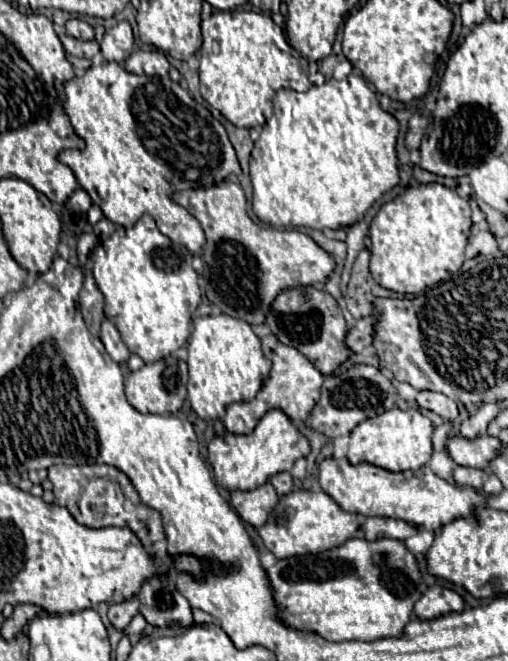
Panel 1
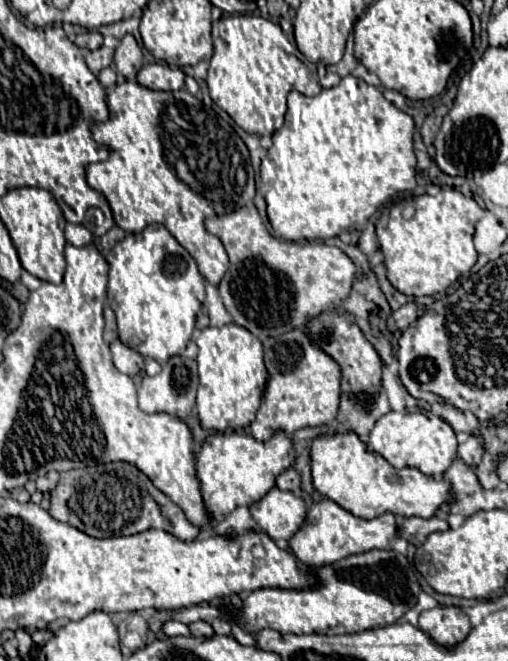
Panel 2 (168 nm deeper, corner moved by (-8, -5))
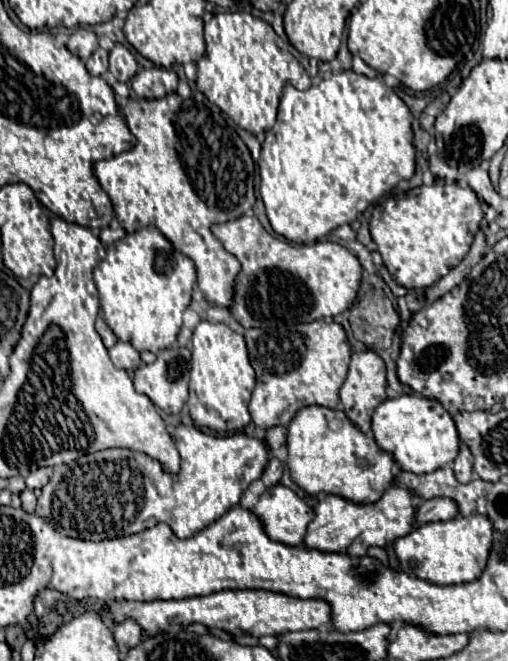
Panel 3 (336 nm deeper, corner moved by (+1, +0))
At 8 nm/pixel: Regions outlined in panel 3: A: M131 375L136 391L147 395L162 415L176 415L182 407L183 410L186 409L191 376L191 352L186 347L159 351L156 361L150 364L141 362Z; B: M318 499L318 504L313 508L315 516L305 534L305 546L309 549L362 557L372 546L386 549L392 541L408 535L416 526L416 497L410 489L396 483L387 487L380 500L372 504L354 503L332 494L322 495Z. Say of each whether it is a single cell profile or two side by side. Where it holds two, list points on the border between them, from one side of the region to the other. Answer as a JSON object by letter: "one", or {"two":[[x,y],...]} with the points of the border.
{"A":"one","B":"one"}

